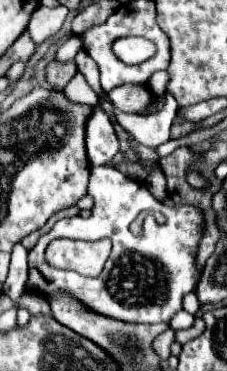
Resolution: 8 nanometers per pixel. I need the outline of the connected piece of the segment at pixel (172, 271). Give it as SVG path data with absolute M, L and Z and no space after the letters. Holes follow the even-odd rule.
M111 165L90 168L87 194L93 197L91 215L87 219L69 217L57 221L53 229L41 235L39 241L29 249L29 277L23 291L43 293L45 297L67 293L71 299L83 303L87 309L117 321L167 323L177 311L181 311L183 295L193 291L199 281L199 271L195 269L195 253L203 227L201 211L187 205L177 205L177 209L169 209L165 203L149 193L143 181L129 179ZM145 209L161 211L167 221L159 225L157 231L145 231L145 235L135 237L129 231L129 225ZM55 237L109 237L113 241L113 251L101 275L91 279L47 265L43 253L49 241L53 241Z

